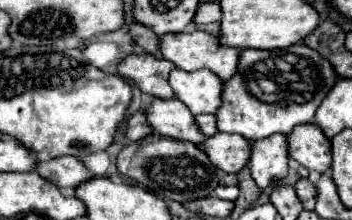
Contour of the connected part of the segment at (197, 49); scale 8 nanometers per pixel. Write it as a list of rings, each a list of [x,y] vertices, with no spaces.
[[[194,30],[194,32],[164,34],[160,38],[160,54],[180,70],[192,72],[208,68],[218,78],[228,80],[236,72],[240,50],[220,46],[216,36]]]

